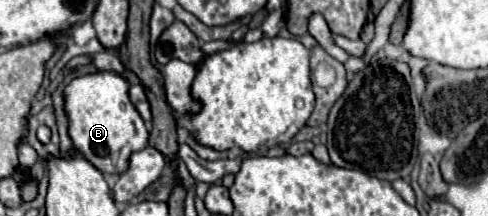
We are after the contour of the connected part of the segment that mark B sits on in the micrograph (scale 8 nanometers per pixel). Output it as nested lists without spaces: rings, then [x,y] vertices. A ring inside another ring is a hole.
[[[95,71],[95,73],[85,73],[75,77],[69,85],[63,89],[63,99],[65,99],[65,115],[67,115],[67,133],[75,145],[75,149],[93,165],[97,167],[103,175],[121,175],[129,169],[129,157],[135,151],[141,151],[147,141],[149,141],[149,129],[145,127],[145,121],[137,113],[135,105],[129,101],[129,81],[115,73],[115,71]]]

